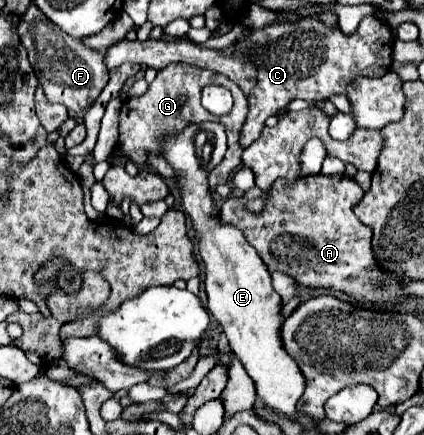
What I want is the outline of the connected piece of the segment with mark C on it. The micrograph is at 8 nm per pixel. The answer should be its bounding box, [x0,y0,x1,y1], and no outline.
[106,16,394,148]

